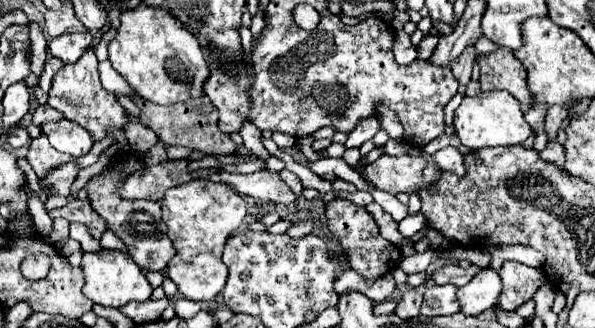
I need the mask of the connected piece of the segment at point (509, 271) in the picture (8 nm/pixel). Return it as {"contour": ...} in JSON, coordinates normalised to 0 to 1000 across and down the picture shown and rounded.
{"contour":[[[847,796],[840,820],[840,845],[847,881],[837,912],[837,936],[847,948],[864,948],[877,924],[891,918],[911,863],[908,826],[871,796]]]}

